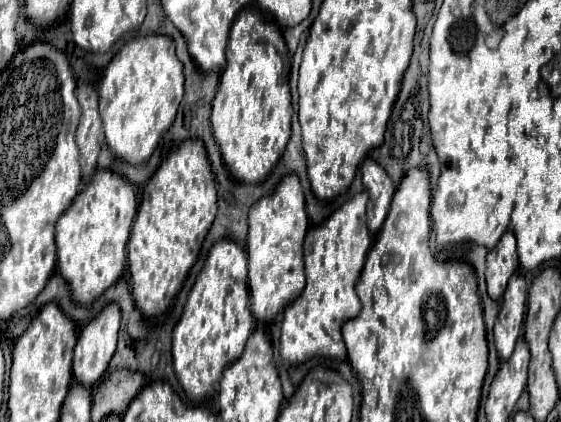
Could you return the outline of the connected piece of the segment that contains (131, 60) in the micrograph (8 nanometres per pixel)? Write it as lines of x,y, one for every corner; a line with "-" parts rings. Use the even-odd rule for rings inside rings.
168,35
134,37
104,71
98,89
104,137
110,151
128,163
146,161
176,117
184,95
184,67
174,49
174,39

